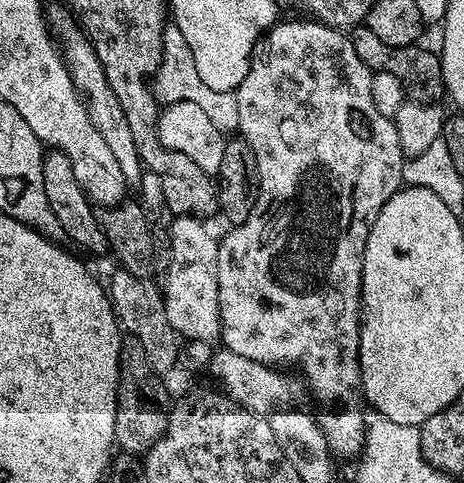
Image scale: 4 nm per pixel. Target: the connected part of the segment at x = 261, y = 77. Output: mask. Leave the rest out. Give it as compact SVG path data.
M281 20L266 34L259 37L251 53L249 72L245 72L245 80L241 80L238 90L234 91L239 109L238 133L247 141L249 148L253 148L253 156L257 156L259 195L253 212L249 212L249 220L232 225L231 231L224 238L218 239L217 280L221 308L219 332L222 345L237 356L245 356L249 360L266 366L294 368L298 371L309 394L319 401L319 406L323 409L323 415L318 415L317 421L325 432L325 440L329 444L331 453L339 460L351 457L354 459L362 454L367 436L367 422L365 417L363 418L365 399L359 367L359 298L365 244L369 236L369 228L373 228L373 220L377 220L377 212L381 212L381 208L385 208L389 199L404 185L405 155L401 148L401 140L397 140L397 128L394 121L377 112L370 87L373 72L363 63L361 56L353 52L350 37L342 29L326 26L323 22L303 21L307 22Z

